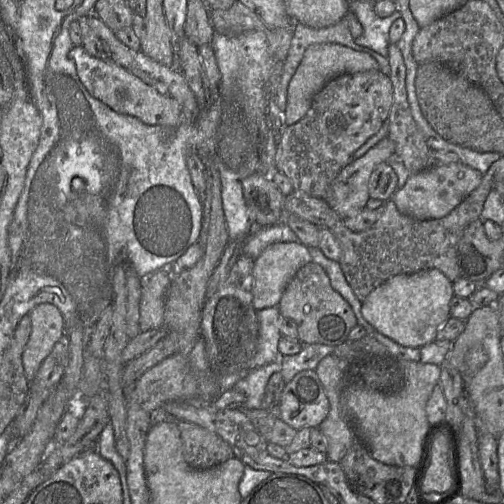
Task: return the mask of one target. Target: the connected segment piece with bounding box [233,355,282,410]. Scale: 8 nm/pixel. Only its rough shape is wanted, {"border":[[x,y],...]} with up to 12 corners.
{"border":[[276,361],[255,368],[234,386],[246,396],[241,409],[262,409],[270,377],[282,371]]}

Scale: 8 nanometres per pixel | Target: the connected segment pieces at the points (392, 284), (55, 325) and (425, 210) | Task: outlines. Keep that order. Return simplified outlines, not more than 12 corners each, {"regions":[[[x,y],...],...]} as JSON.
{"regions":[[[437,269],[395,275],[362,302],[404,347],[435,341],[453,282]],[[52,303],[30,312],[31,334],[22,354],[30,383],[65,333]],[[462,162],[410,174],[389,198],[404,215],[442,218],[481,183]]]}

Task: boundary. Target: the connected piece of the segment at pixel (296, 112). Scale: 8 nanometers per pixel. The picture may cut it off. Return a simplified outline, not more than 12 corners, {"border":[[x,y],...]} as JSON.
{"border":[[340,44],[310,45],[288,86],[281,118],[308,113],[332,78],[380,70],[369,54]]}

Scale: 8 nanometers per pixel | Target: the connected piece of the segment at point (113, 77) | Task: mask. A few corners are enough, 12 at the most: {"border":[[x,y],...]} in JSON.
{"border":[[73,46],[91,96],[148,125],[177,126],[180,104],[111,59]]}

